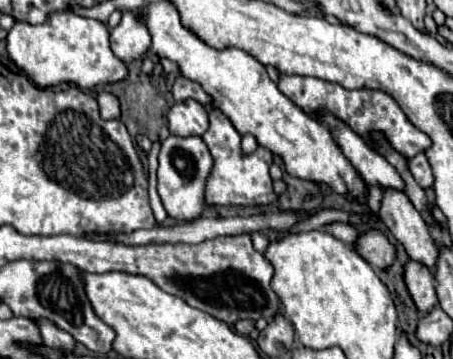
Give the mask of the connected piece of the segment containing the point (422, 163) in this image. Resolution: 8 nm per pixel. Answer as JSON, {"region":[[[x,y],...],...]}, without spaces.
{"region":[[[424,153],[412,157],[412,159],[408,161],[408,169],[410,169],[410,173],[414,175],[414,179],[418,181],[418,185],[420,185],[422,189],[432,187],[432,181],[434,181],[434,177],[432,177],[432,167],[430,167],[430,163],[428,163],[428,159],[426,159]]]}

